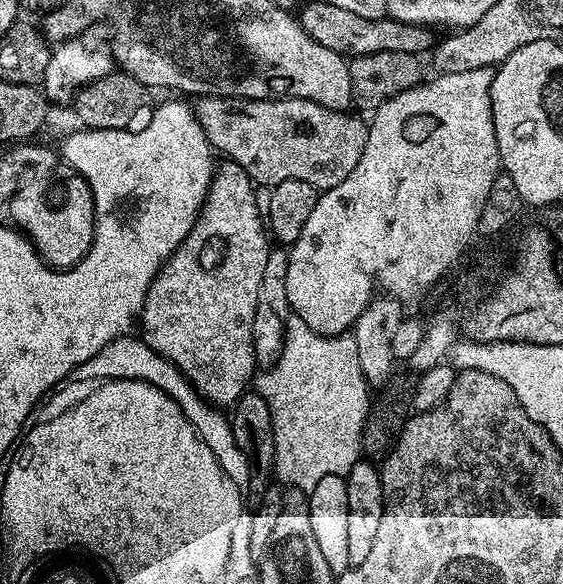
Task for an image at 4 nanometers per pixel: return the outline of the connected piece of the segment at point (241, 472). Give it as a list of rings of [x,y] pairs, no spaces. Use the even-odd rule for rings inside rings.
[[[122,336],[115,339],[111,344],[107,344],[91,360],[79,364],[72,372],[74,379],[79,378],[99,378],[105,374],[125,374],[125,378],[146,378],[148,382],[157,382],[157,386],[162,386],[164,390],[169,390],[173,398],[181,398],[181,406],[185,406],[187,420],[197,430],[197,434],[215,452],[215,460],[221,465],[222,471],[229,471],[233,478],[250,478],[251,467],[244,449],[237,443],[233,435],[233,429],[229,426],[229,419],[218,407],[208,403],[175,368],[163,356],[159,356],[145,342],[137,336]],[[222,414],[222,415],[221,415]]]

